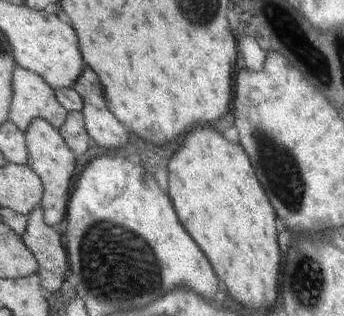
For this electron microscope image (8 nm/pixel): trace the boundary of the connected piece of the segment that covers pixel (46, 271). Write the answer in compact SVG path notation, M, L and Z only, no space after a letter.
M43 207L36 208L29 216L29 226L26 235L23 237L27 246L35 253L39 261L38 273L42 276L43 289L48 291L60 291L64 287L64 277L70 275L71 258L67 249L64 249L62 243L62 235L55 227L47 222L45 209Z

